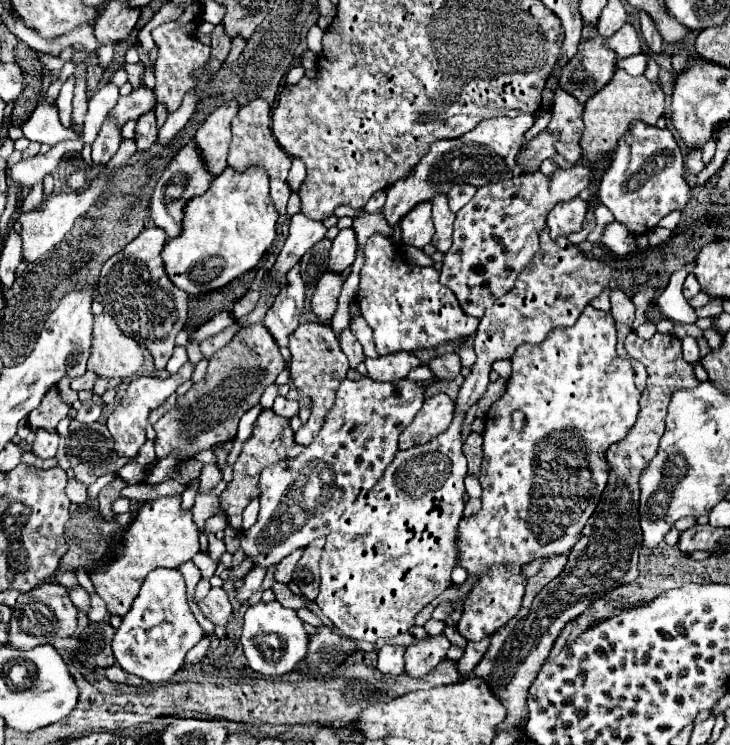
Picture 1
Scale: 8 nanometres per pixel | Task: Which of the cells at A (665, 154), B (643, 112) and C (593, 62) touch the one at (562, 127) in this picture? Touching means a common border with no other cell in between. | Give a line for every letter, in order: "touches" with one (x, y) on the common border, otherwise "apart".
A: apart
B: touches (582, 133)
C: touches (570, 94)

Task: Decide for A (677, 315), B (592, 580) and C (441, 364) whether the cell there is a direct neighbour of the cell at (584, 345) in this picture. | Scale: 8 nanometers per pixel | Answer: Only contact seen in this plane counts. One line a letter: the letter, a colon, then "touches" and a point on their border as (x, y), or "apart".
A: apart
B: touches (608, 472)
C: apart

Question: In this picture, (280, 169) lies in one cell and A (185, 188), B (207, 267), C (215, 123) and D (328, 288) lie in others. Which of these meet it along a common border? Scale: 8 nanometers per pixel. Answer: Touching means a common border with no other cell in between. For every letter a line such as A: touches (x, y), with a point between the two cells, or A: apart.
A: apart
B: touches (268, 182)
C: touches (231, 136)
D: apart

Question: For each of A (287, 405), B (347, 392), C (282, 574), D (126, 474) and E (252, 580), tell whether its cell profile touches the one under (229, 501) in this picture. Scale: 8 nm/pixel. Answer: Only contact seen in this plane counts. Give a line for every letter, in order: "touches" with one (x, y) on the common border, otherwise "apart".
A: touches (280, 415)
B: touches (263, 470)
C: apart
D: apart
E: apart

